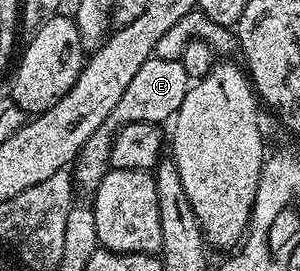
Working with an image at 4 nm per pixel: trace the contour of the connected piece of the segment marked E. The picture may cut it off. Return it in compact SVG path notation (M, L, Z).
M151 57L148 61L144 61L144 65L140 65L136 77L132 77L128 89L124 89L124 94L120 96L116 109L112 109L108 121L104 121L104 125L100 125L100 129L96 129L96 133L92 133L92 137L88 137L88 141L84 141L84 145L74 158L72 164L74 183L81 190L83 187L86 193L93 192L94 188L98 187L100 181L106 176L106 172L111 170L110 154L112 153L114 134L128 123L162 125L165 124L165 119L166 122L173 120L180 105L184 105L184 97L190 91L191 86L191 77L188 73L184 73L181 59L155 59Z

